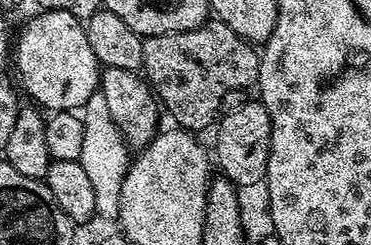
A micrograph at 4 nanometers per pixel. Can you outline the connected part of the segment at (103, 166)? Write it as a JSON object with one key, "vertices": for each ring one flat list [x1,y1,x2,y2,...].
{"vertices":[[101,89,96,90,82,107,81,118,85,131,85,140,82,144,82,156,79,162,93,185,95,208,97,215,117,219,120,212,122,181,128,171,130,150,123,135,117,128,107,105,107,99]]}

